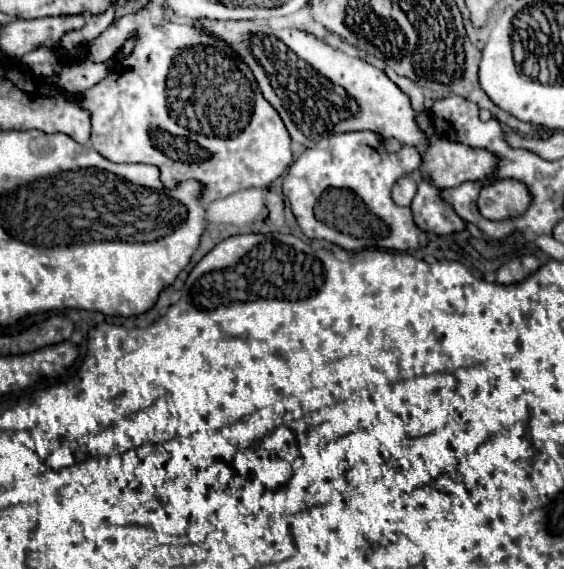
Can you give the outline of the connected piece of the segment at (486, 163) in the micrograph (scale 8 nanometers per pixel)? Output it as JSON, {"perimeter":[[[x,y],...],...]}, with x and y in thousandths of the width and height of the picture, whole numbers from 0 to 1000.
{"perimeter":[[[771,244],[764,251],[764,262],[750,265],[750,311],[764,311],[768,325],[778,332],[793,332],[793,329],[814,329],[824,318],[863,318],[878,308],[885,276],[863,262],[839,262],[832,255],[821,251],[803,251],[793,244]]]}

